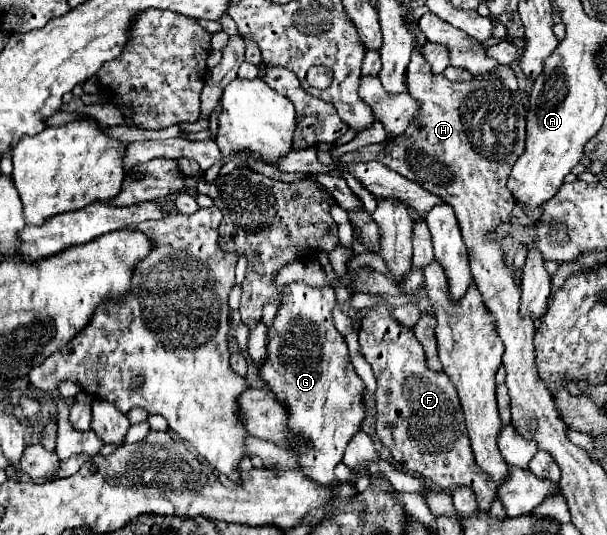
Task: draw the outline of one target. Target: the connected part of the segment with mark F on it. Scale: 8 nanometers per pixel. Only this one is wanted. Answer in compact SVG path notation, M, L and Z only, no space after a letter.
M376 303L362 319L358 333L360 349L372 365L378 381L376 389L376 433L400 463L404 473L414 473L430 479L440 489L468 485L478 501L480 511L488 511L496 497L494 483L474 465L470 441L466 441L466 425L454 383L446 373L426 365L424 349L412 329L400 325L392 317L392 305Z

